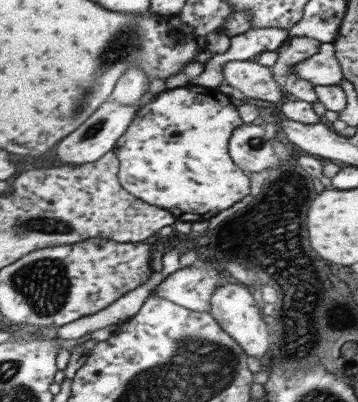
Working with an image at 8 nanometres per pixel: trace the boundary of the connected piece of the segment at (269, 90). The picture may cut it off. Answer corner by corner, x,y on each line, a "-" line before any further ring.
228,61
221,68
223,82
235,88
242,97
278,102
281,87
272,69
253,61

